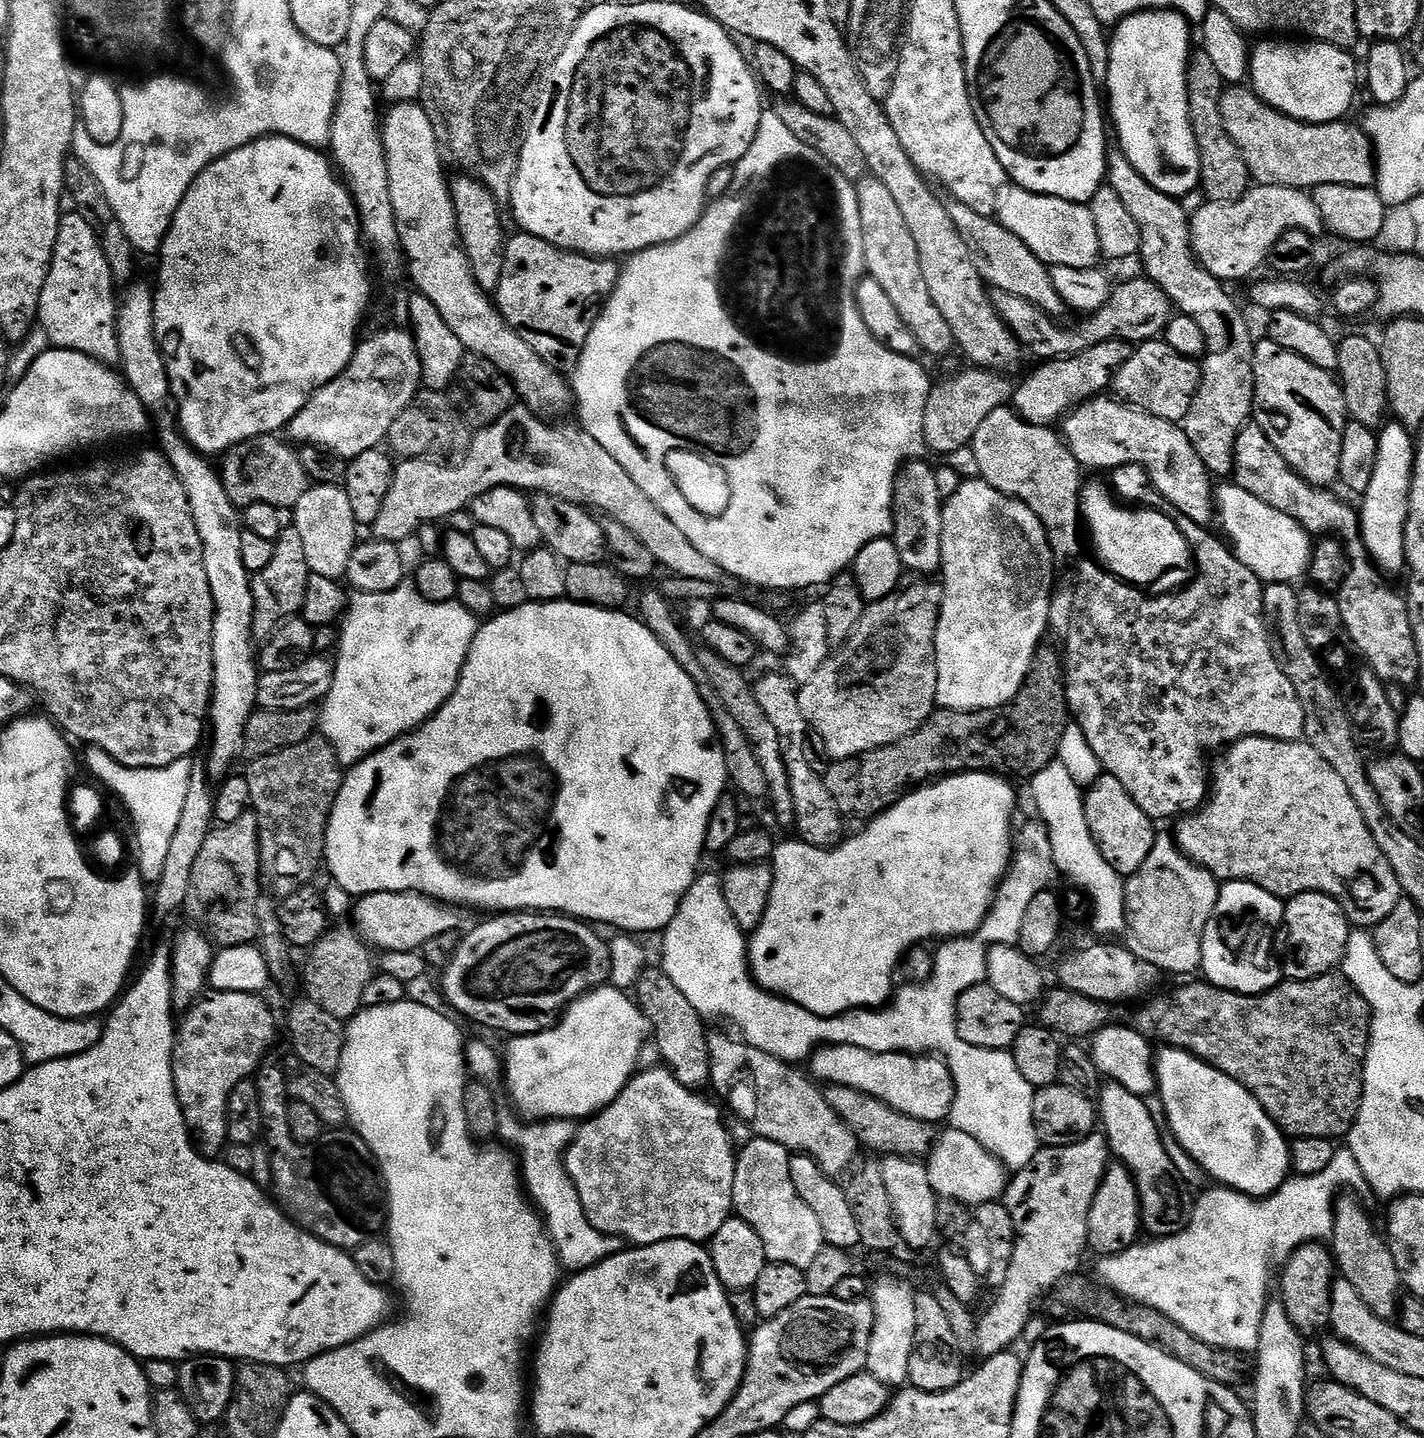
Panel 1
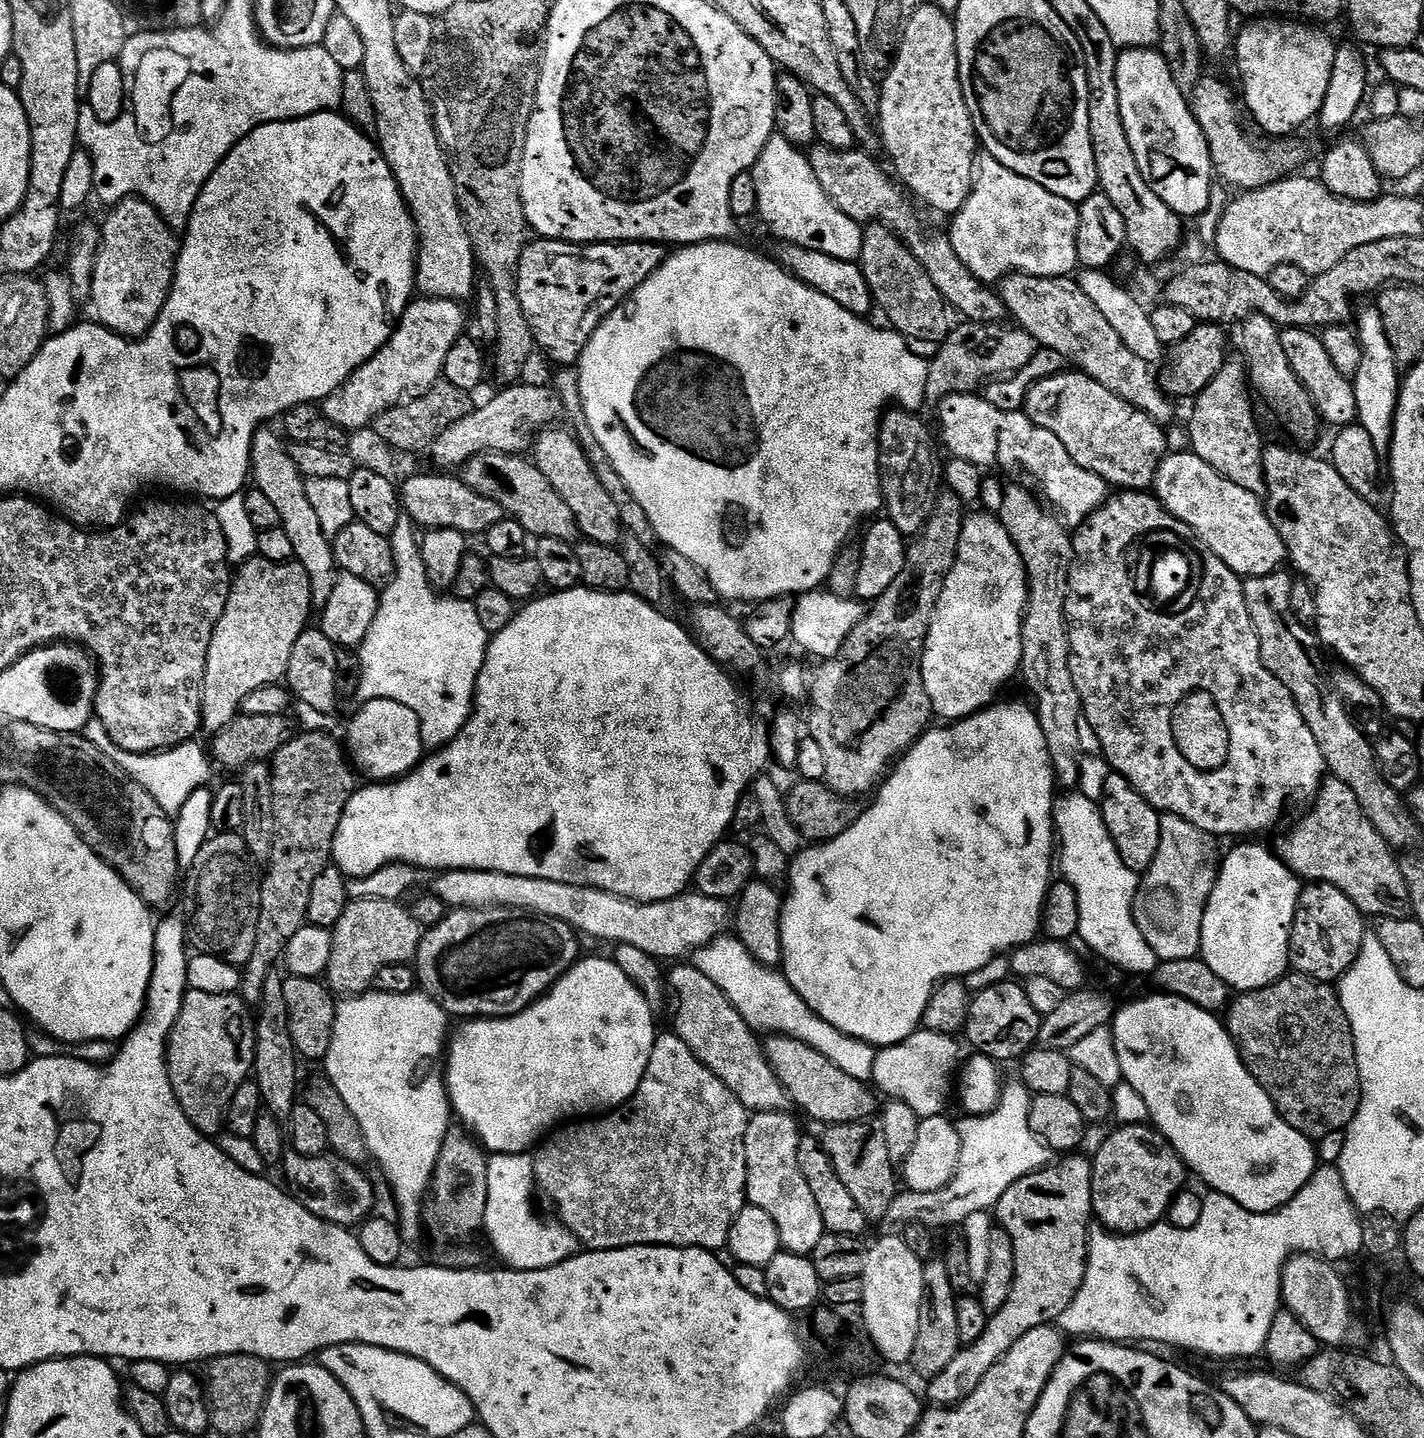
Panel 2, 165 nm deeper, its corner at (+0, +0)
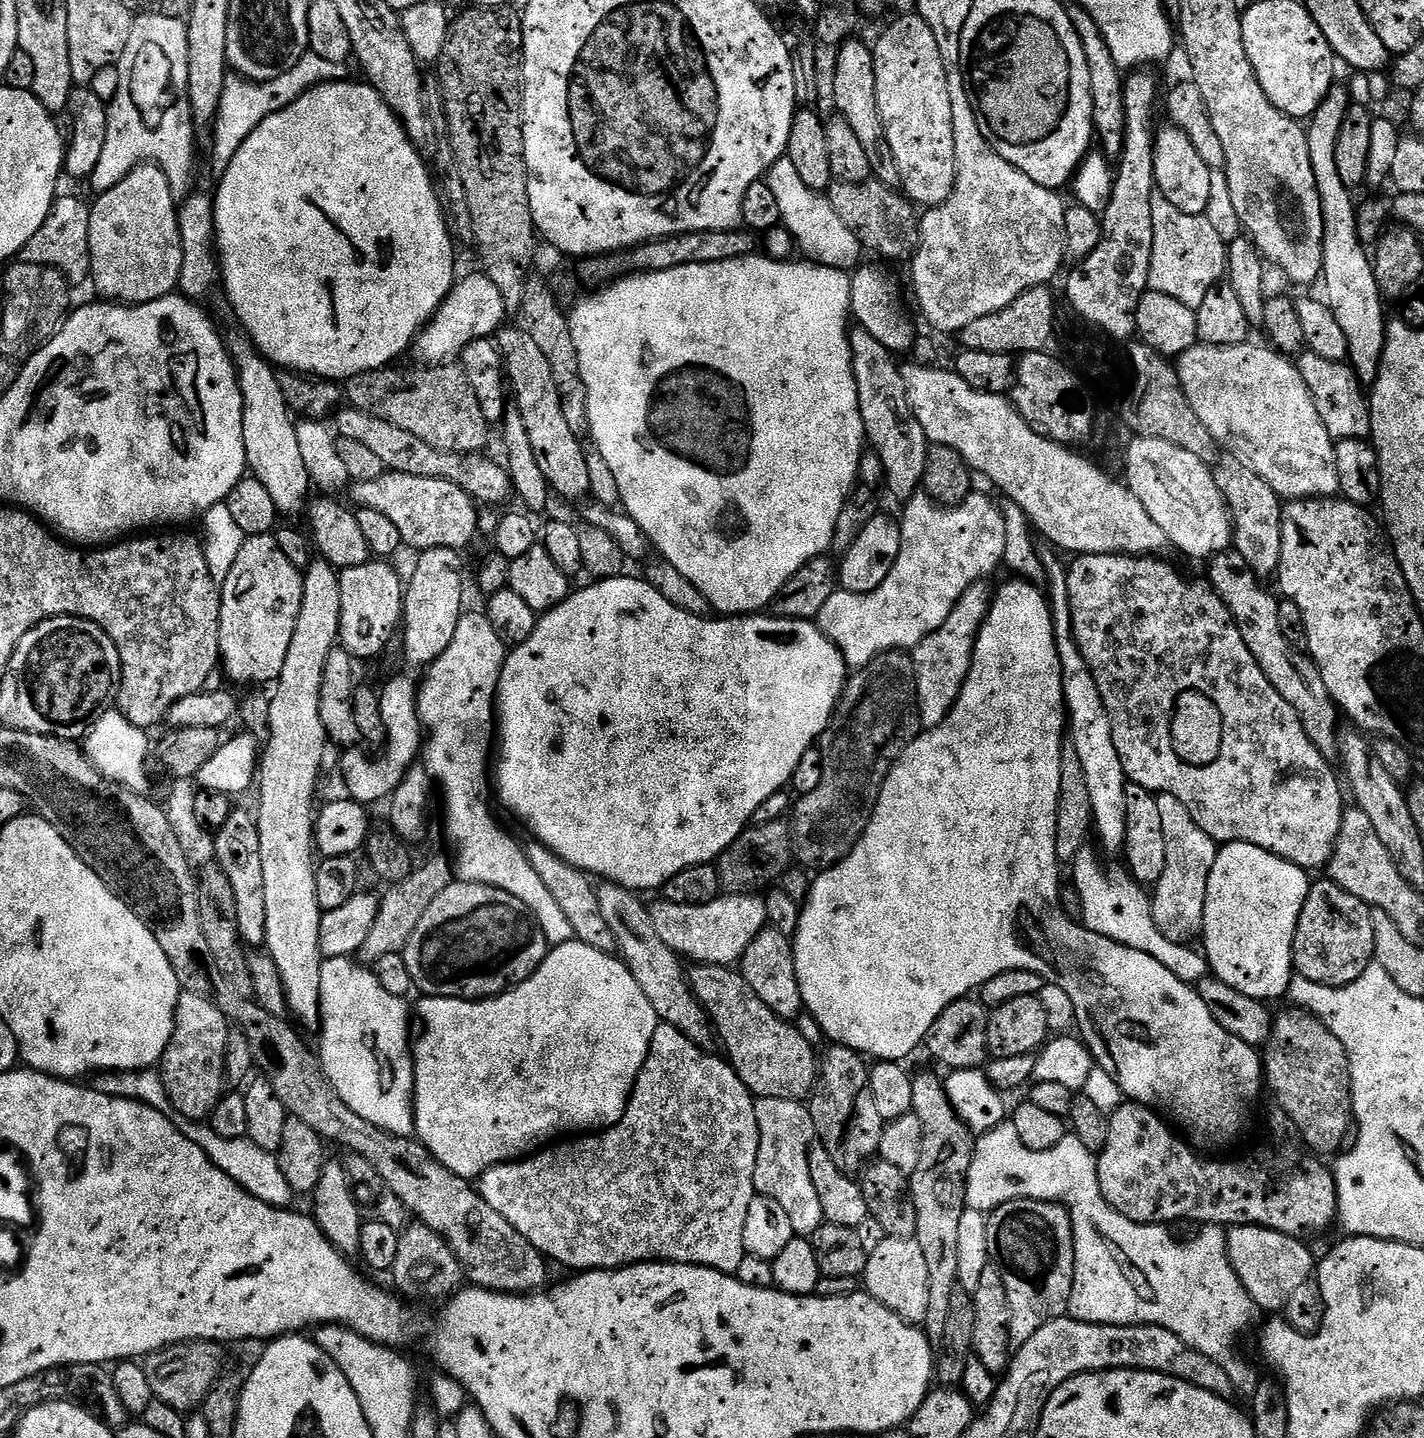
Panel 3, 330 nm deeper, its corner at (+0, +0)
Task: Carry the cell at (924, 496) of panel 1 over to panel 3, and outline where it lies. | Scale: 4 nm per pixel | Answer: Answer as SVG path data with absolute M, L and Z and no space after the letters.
M853 327L848 333L848 341L867 443L882 462L884 484L889 494L899 502L907 502L921 491L930 445L922 426L918 426L918 418L914 418L914 410L908 405L901 365L896 364L897 357L892 351L882 346L882 342L865 328Z

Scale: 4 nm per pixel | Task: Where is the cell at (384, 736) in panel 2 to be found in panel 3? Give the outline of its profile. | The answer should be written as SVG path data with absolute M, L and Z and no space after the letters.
M436 547L423 549L417 556L419 558L412 578L409 578L405 587L402 621L404 662L408 669L388 681L379 691L386 734L384 749L381 751L383 754L378 760L372 760L356 746L341 753L340 772L348 790L347 795L365 806L380 800L387 801L419 757L424 741L423 724L417 713L420 672L425 671L449 646L464 608L461 553L453 548Z

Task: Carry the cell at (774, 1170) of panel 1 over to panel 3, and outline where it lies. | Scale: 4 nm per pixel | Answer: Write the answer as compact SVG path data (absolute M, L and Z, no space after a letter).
M759 1098L754 1114L760 1131L754 1166L756 1191L766 1198L774 1198L774 1202L786 1210L797 1237L811 1238L826 1223L822 1202L818 1202L818 1190L814 1190L814 1182L810 1179L808 1151L817 1139L814 1118L807 1103L790 1098Z

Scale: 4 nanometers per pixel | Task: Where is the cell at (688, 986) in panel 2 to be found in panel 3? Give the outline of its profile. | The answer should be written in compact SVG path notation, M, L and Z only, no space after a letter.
M601 883L596 893L602 916L609 923L610 930L614 930L619 959L623 960L630 974L634 974L634 982L642 986L642 994L650 998L650 1006L654 1006L657 1021L682 1030L682 1034L686 1034L686 1038L693 1040L699 1048L711 1049L711 1044L715 1045L718 1037L712 1021L708 1019L708 1011L692 993L681 957L672 952L670 946L662 942L662 938L658 938L658 930L652 924L649 905L644 905L640 901L643 899L633 889L623 888L621 884Z

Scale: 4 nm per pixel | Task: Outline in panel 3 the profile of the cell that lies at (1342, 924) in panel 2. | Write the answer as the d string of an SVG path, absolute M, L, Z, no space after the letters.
M1321 878L1308 889L1292 943L1292 966L1295 975L1315 984L1341 988L1354 983L1374 963L1374 922L1372 908L1354 898L1334 881Z

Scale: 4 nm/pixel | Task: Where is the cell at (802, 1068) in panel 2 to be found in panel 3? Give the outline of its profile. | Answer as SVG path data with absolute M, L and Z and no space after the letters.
M696 964L687 973L692 993L698 1002L708 1011L708 1019L712 1021L713 1029L718 1037L719 1047L724 1047L723 1055L732 1069L742 1078L742 1082L756 1098L790 1098L791 1100L807 1101L816 1087L818 1075L818 1052L813 1044L800 1033L795 1023L776 1016L758 994L746 982L746 978L735 967L722 964Z

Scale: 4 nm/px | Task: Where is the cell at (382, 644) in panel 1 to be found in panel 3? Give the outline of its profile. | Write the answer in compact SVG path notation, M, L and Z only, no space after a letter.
M465 611L461 615L454 631L454 638L449 646L436 661L429 665L419 681L417 694L417 713L423 724L426 739L422 747L422 763L424 764L433 783L441 790L446 812L446 834L449 840L456 844L458 856L454 858L454 872L457 879L465 884L480 884L494 886L513 894L520 902L525 902L528 911L535 916L546 934L549 945L565 944L575 939L573 926L566 918L558 902L547 890L542 878L530 865L524 854L524 848L519 845L490 813L488 798L492 795L490 787L490 759L494 752L494 703L496 686L504 659L509 649L494 634L494 626L490 626L487 615L483 611Z

